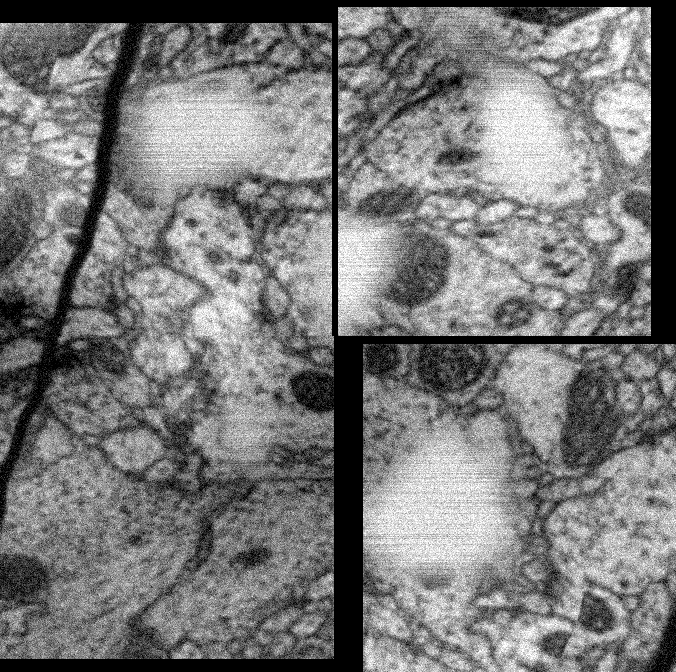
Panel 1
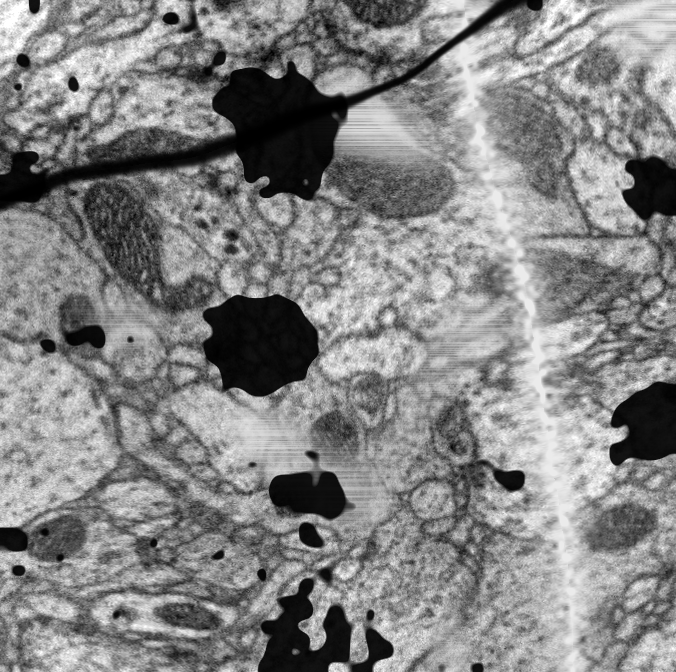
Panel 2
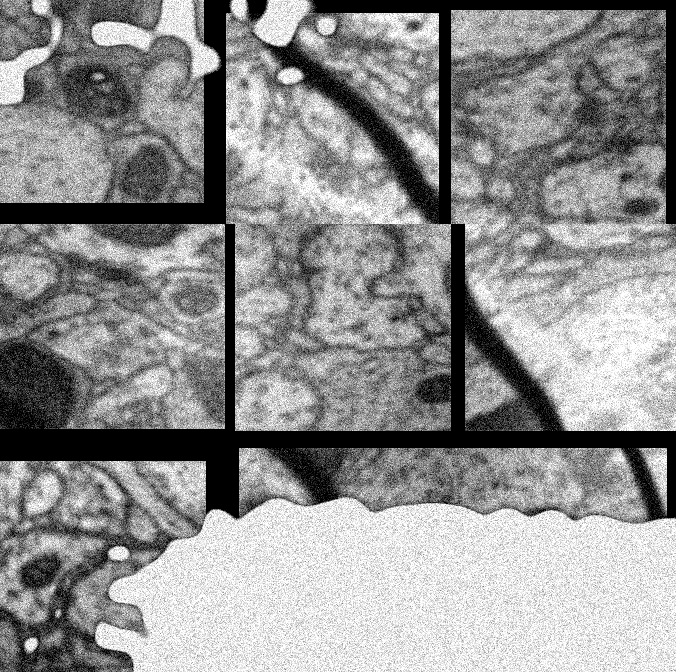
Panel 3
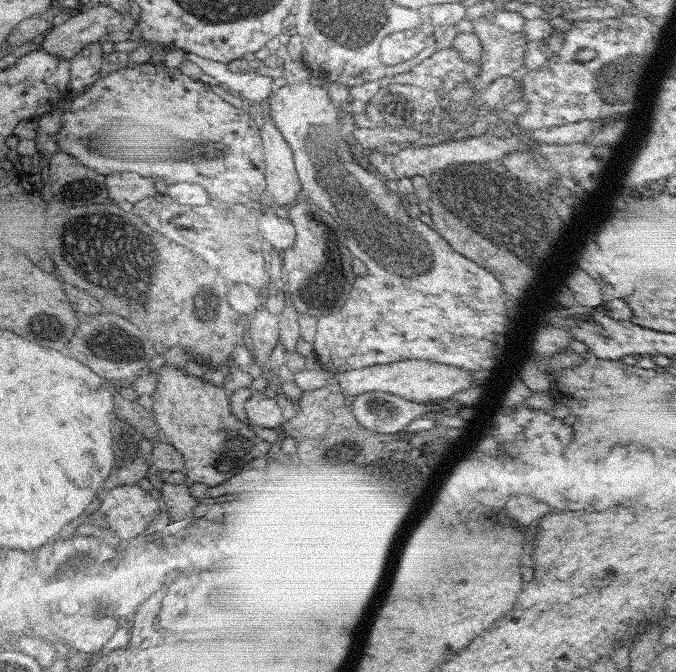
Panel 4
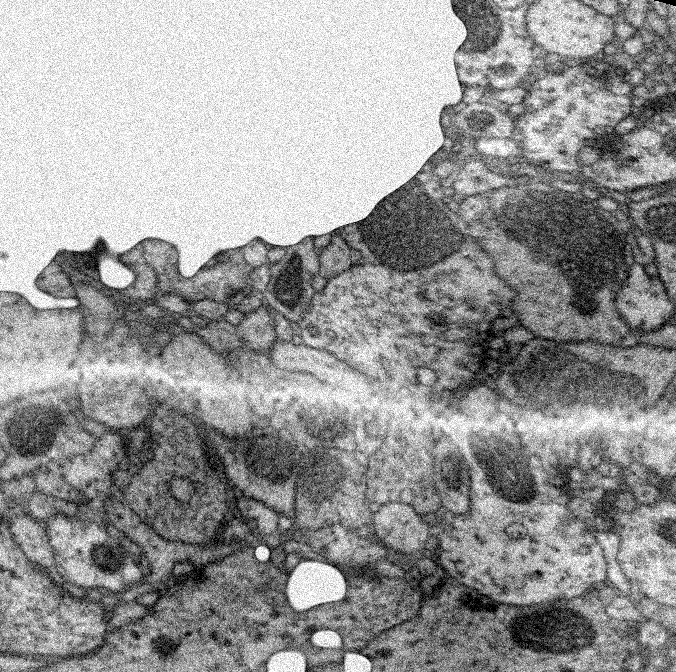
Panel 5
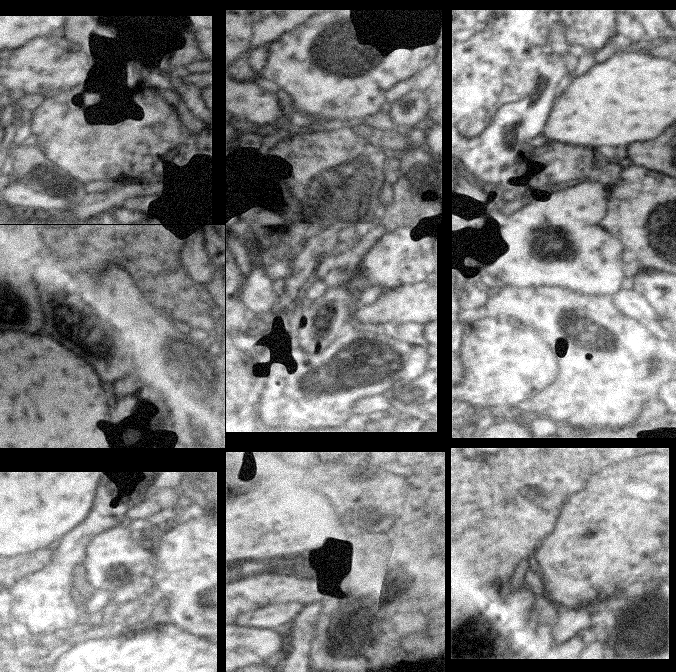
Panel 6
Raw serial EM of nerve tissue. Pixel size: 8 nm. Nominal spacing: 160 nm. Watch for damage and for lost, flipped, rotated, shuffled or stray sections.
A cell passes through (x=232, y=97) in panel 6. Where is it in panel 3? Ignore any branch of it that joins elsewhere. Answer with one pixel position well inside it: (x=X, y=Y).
(x=32, y=277)

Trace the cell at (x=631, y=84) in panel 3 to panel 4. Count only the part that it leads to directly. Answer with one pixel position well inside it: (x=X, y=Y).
(x=129, y=511)

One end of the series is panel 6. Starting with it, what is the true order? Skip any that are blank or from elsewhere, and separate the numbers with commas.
6, 3, 1, 4, 2, 5

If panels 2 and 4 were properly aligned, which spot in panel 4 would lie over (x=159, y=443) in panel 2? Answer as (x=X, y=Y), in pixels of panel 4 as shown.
(x=146, y=443)

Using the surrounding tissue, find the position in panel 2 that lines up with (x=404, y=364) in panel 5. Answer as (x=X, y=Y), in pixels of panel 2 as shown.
(x=427, y=319)

